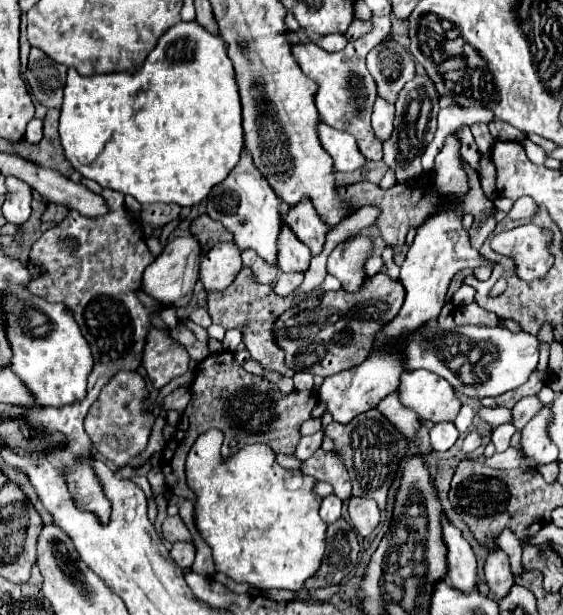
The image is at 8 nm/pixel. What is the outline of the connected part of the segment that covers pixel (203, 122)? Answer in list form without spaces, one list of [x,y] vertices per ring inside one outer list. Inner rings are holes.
[[[181,21],[175,27],[171,27],[171,31],[167,31],[159,39],[157,47],[147,55],[147,59],[143,61],[143,65],[139,69],[135,69],[135,71],[121,71],[121,73],[83,77],[83,75],[79,75],[71,67],[67,71],[65,99],[63,99],[63,105],[61,105],[59,135],[61,135],[61,147],[65,151],[67,161],[85,179],[93,179],[101,187],[115,189],[115,191],[121,191],[125,195],[133,195],[143,205],[157,203],[157,201],[159,203],[177,203],[181,207],[197,205],[201,199],[207,197],[207,193],[211,191],[213,185],[221,183],[231,173],[231,169],[239,161],[239,153],[241,153],[241,149],[245,145],[243,143],[243,127],[241,127],[241,101],[239,101],[239,91],[237,91],[237,83],[235,83],[235,71],[233,71],[231,59],[227,57],[227,47],[225,47],[223,39],[217,37],[217,35],[211,35],[209,31],[205,31],[203,27],[199,27],[197,21],[189,21],[189,23]]]

